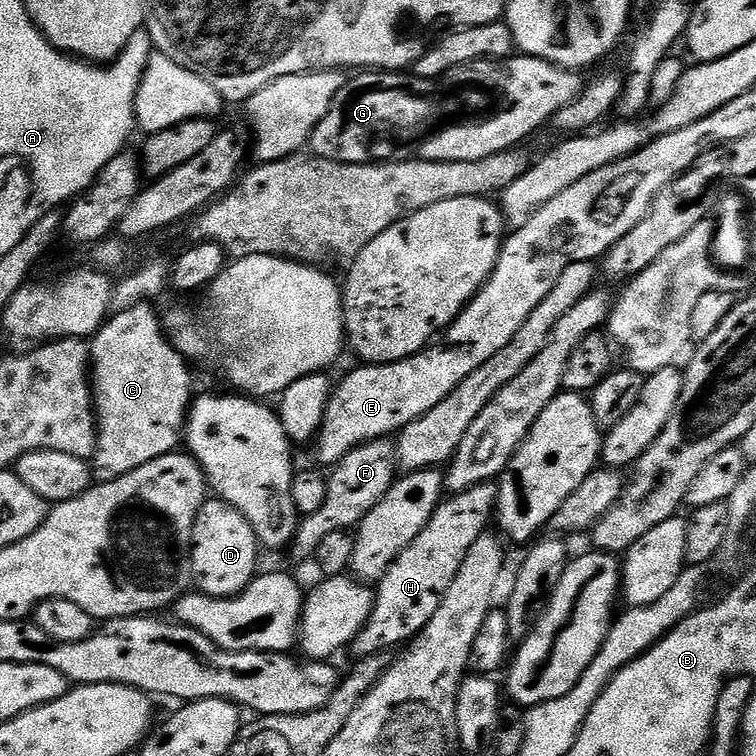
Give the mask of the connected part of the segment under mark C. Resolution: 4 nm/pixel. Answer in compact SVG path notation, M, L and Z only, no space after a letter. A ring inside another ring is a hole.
M142 303L115 313L90 344L97 424L94 476L101 483L117 480L154 458L175 451L184 436L193 395L189 365L168 340L161 319L159 322L151 308Z

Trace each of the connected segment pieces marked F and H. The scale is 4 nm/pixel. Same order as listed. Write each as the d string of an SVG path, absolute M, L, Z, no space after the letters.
M388 438L371 440L365 444L359 444L346 458L342 458L331 469L332 476L327 477L328 489L326 490L326 502L322 510L318 510L312 516L303 517L297 523L296 537L290 545L290 553L296 560L311 561L316 551L326 539L326 534L346 532L355 529L378 502L382 502L385 494L392 489L398 479L398 465L396 462L396 450L393 441Z
M487 480L472 486L470 490L457 492L441 500L430 522L426 522L422 534L418 534L418 538L414 538L414 542L410 542L402 554L398 554L386 575L379 580L368 625L350 645L350 652L356 658L387 653L387 648L407 645L423 632L430 618L434 618L434 610L438 610L446 590L450 590L454 574L462 570L462 562L466 562L470 546L474 546L474 542L485 535L487 528L484 527L493 523L497 498L497 485Z

